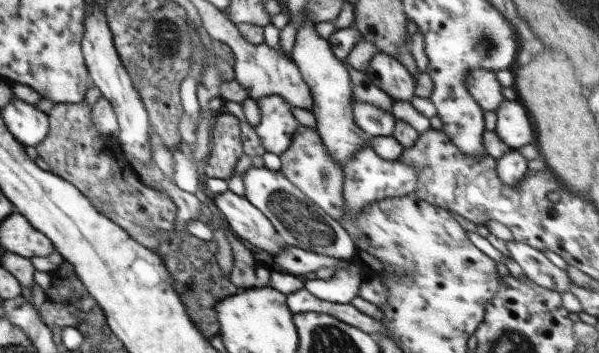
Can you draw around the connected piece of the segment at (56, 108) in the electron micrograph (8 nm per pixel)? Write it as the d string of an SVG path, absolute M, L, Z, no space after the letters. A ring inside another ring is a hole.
M84 100L56 103L48 112L49 132L36 146L51 172L73 183L101 214L125 229L133 240L158 254L158 242L167 232L174 235L177 207L163 193L145 186L121 150L118 141L101 134L92 123L92 107Z

